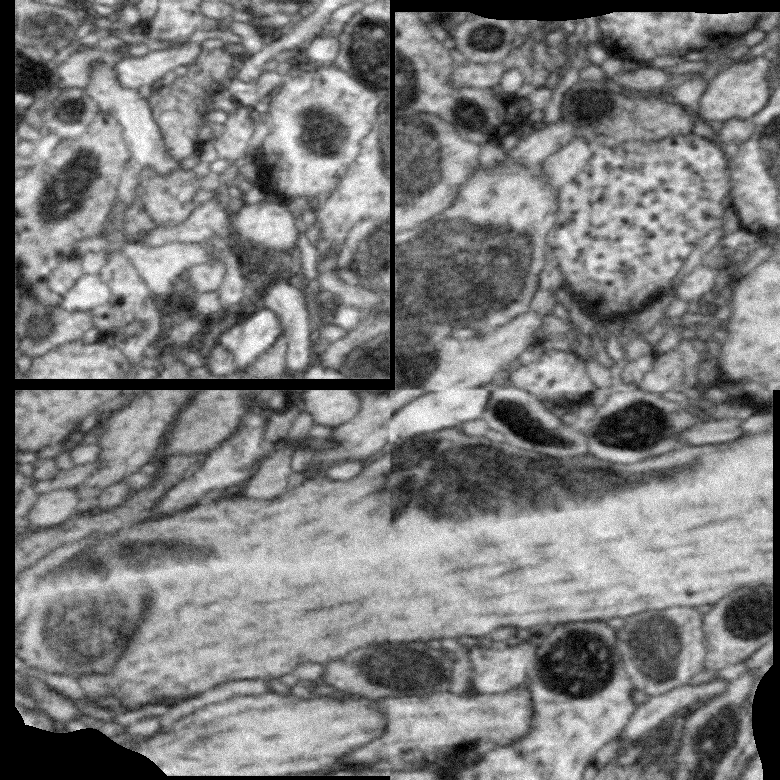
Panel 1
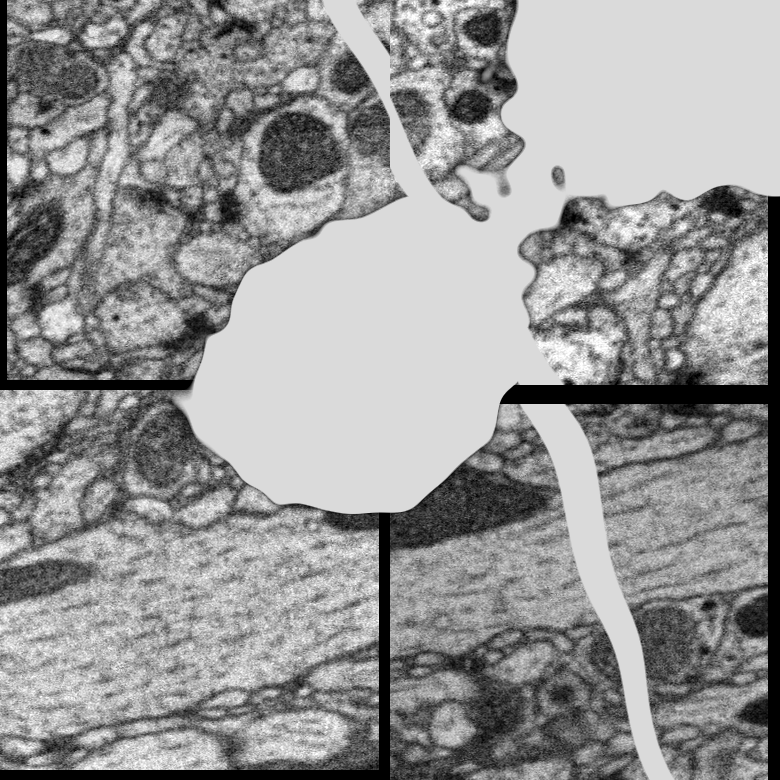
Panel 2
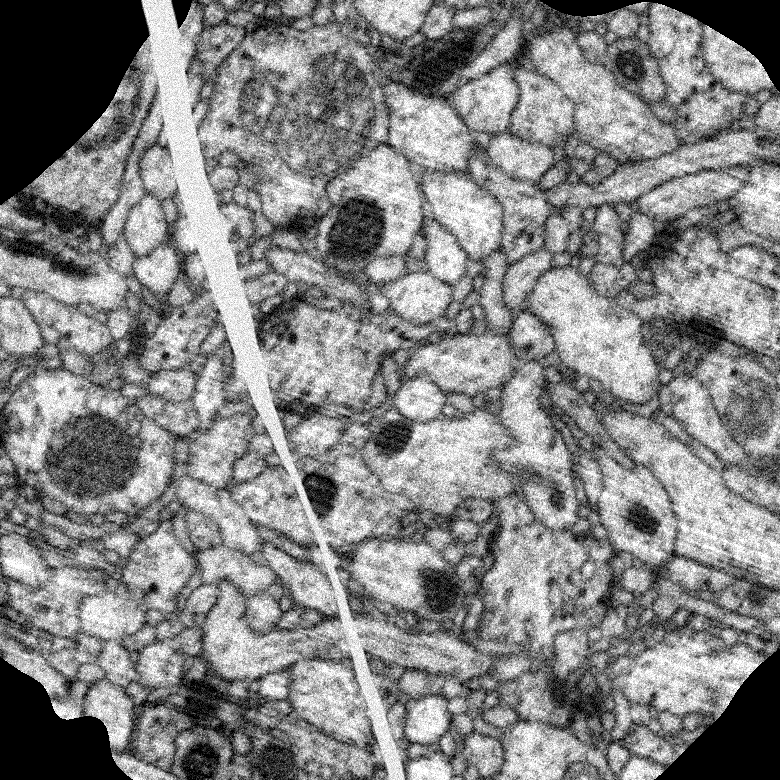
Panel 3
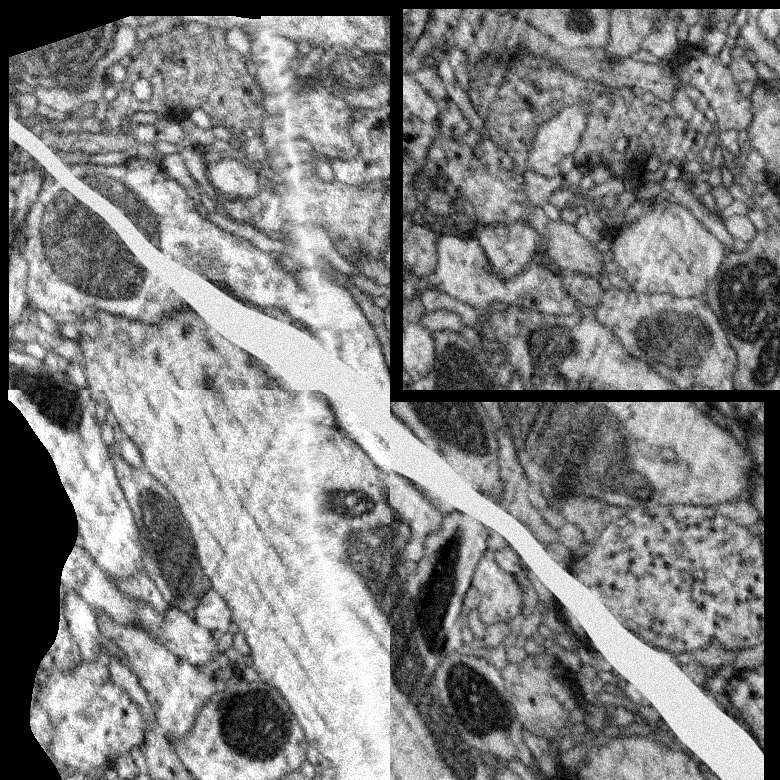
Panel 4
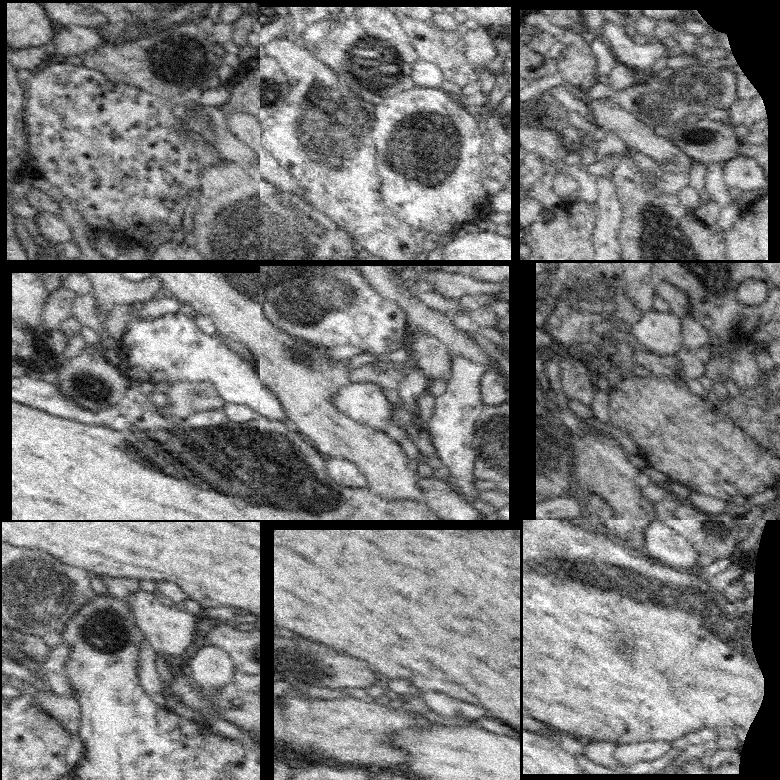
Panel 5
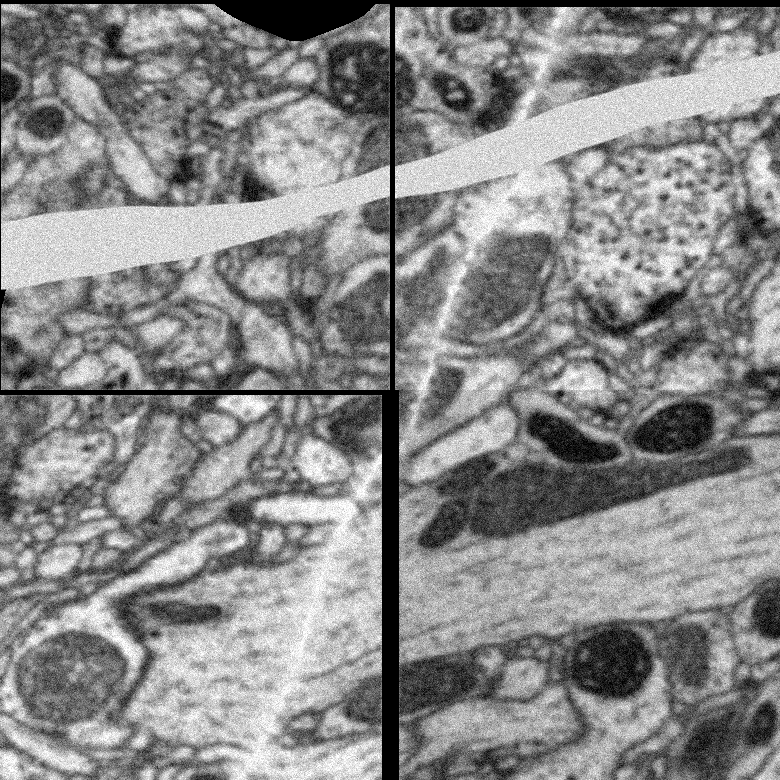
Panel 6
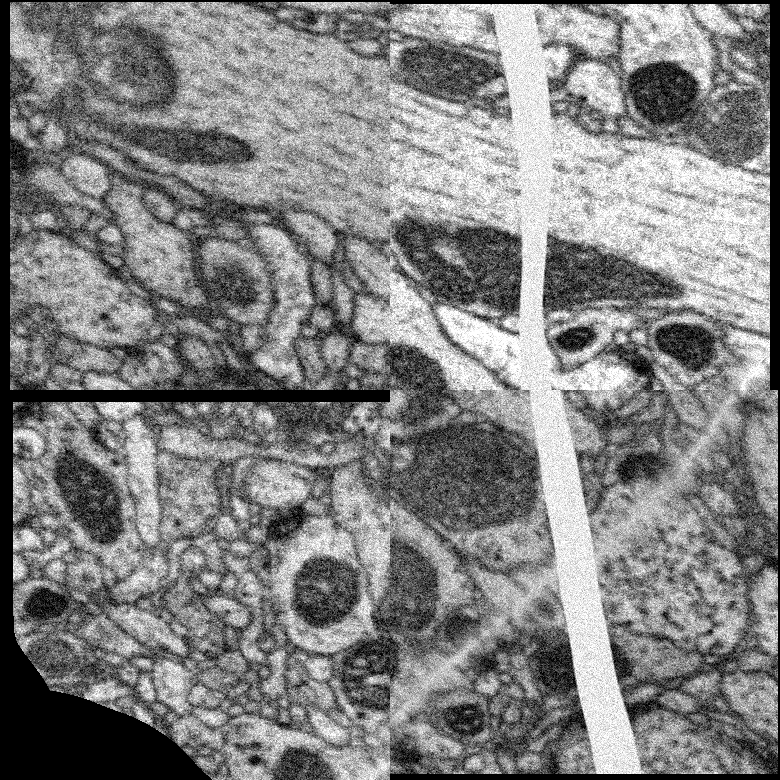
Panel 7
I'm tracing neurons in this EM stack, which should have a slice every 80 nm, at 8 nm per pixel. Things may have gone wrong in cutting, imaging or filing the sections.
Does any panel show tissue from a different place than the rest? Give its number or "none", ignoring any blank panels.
3

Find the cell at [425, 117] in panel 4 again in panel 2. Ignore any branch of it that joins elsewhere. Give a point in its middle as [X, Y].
[58, 321]

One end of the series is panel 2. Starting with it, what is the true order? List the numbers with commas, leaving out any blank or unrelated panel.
2, 5, 7, 1, 6, 4

